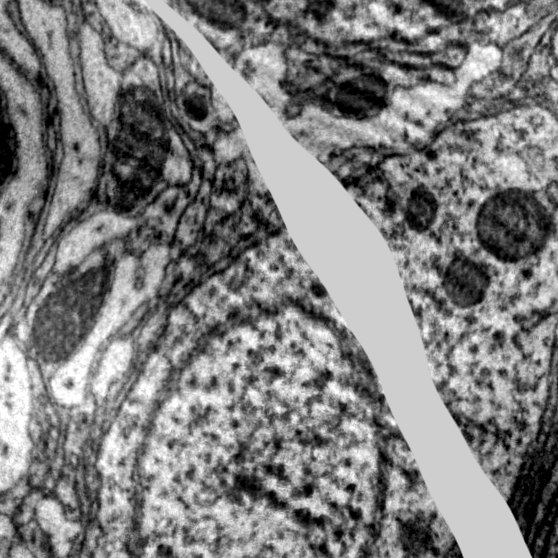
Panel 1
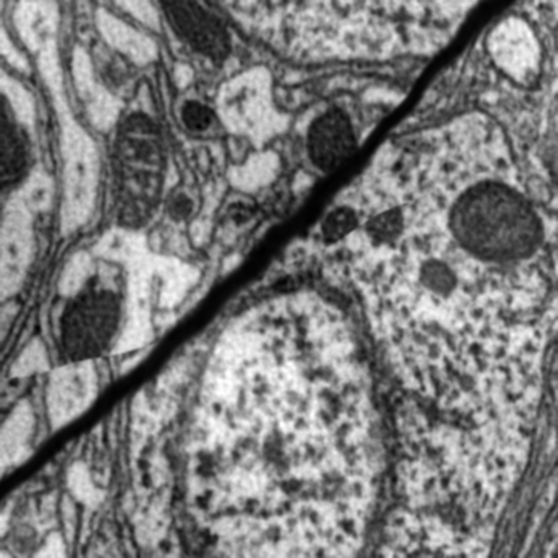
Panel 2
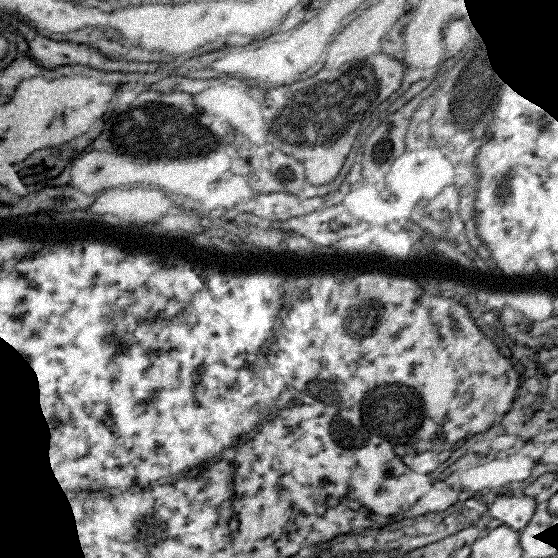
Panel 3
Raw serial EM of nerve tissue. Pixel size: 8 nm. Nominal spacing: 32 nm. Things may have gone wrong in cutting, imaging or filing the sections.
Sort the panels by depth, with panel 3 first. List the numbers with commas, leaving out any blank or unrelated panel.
3, 1, 2

